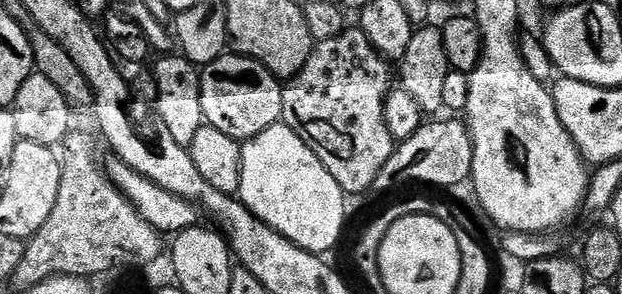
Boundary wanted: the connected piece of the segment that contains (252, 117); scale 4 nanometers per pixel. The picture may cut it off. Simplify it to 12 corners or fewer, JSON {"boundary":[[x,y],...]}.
{"boundary":[[253,57],[203,66],[203,120],[247,141],[282,118],[283,84]]}

